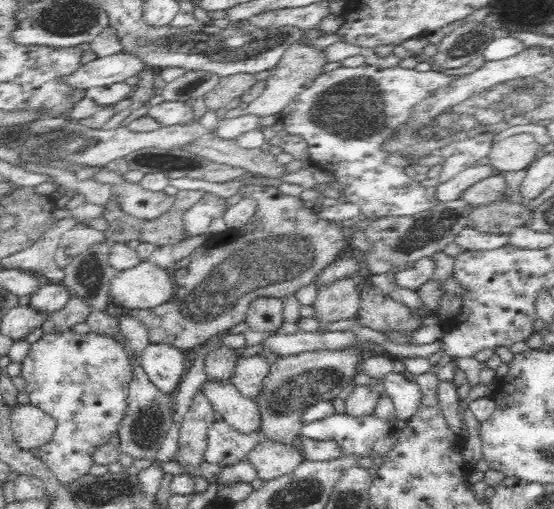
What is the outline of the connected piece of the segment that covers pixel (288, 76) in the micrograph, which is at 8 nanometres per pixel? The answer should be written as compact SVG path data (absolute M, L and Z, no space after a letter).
M300 39L298 43L290 45L290 48L284 51L282 61L280 61L278 65L269 69L269 77L266 80L266 87L253 103L245 105L245 107L242 108L237 107L236 109L226 111L226 114L221 120L246 114L263 118L270 115L274 116L275 114L282 112L295 95L298 95L304 88L308 89L312 81L322 74L326 64L327 59L325 59L325 49L313 49L305 43L305 39Z

